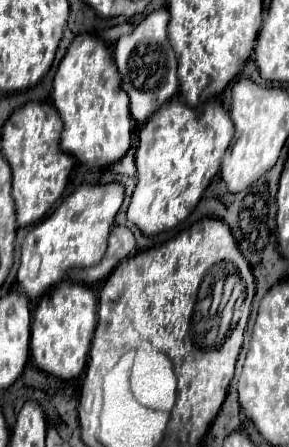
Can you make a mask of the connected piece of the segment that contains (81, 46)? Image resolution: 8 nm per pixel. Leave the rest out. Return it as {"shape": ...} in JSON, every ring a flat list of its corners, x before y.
{"shape":[[83,33,73,39,53,81,53,103,63,119,61,149,89,167,119,161,131,147,133,119,127,93,121,89,117,65,103,39]]}

